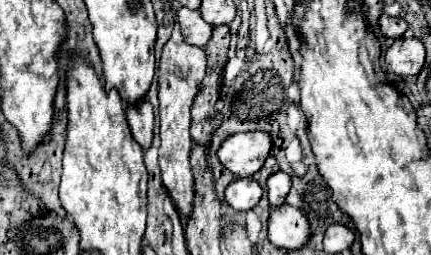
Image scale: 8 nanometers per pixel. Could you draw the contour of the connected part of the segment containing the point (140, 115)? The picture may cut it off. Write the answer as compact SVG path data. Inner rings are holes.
M143 100L143 104L139 104L139 108L127 108L125 110L133 138L141 144L141 148L149 148L151 146L151 138L153 138L153 106L151 102Z

